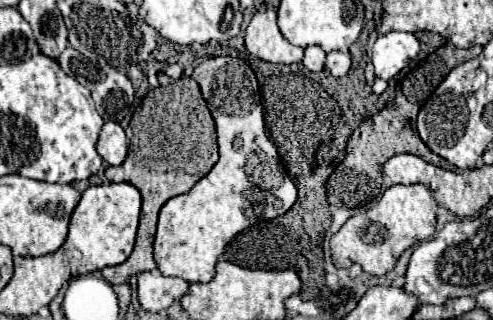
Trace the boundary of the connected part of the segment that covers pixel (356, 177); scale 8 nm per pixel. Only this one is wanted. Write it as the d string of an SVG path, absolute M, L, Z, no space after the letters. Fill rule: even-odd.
M401 91L397 93L395 101L385 105L379 113L367 117L351 135L347 143L347 153L345 159L335 167L327 181L327 199L335 207L363 207L375 201L381 195L381 167L383 163L397 155L397 153L411 153L419 155L421 159L441 165L441 157L431 153L431 149L421 141L415 121L417 121L419 105L415 101L409 101ZM365 175L365 177L361 177Z

